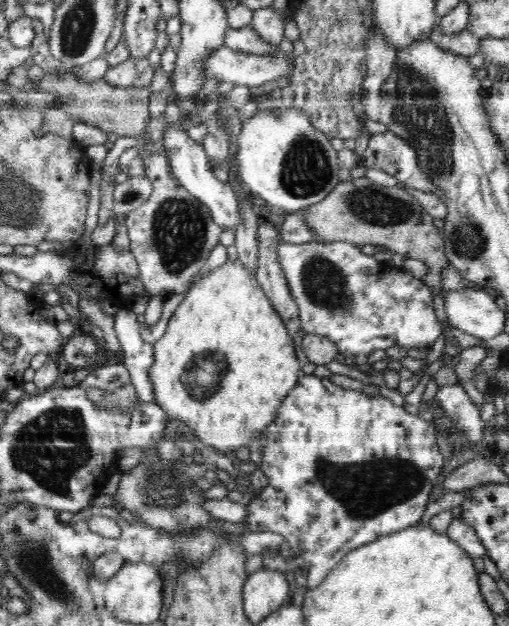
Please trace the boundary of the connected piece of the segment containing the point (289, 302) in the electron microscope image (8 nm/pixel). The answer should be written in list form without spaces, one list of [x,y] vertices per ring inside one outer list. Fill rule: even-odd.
[[[266,221],[258,228],[258,268],[255,276],[263,292],[269,296],[275,312],[281,316],[289,336],[293,338],[301,330],[300,309],[277,260],[277,245],[281,242],[275,223]]]

